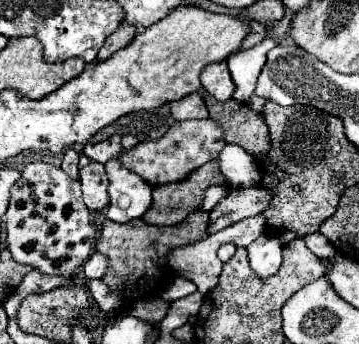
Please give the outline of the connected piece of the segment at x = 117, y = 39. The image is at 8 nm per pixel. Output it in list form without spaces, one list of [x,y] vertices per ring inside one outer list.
[[[121,22],[121,24],[119,24],[119,28],[117,28],[111,36],[107,36],[107,40],[105,40],[103,48],[99,50],[97,60],[99,60],[99,62],[101,62],[101,60],[107,60],[113,52],[117,52],[119,48],[127,46],[127,44],[133,40],[133,36],[135,36],[135,34],[137,34],[137,26],[135,26],[135,24]]]

